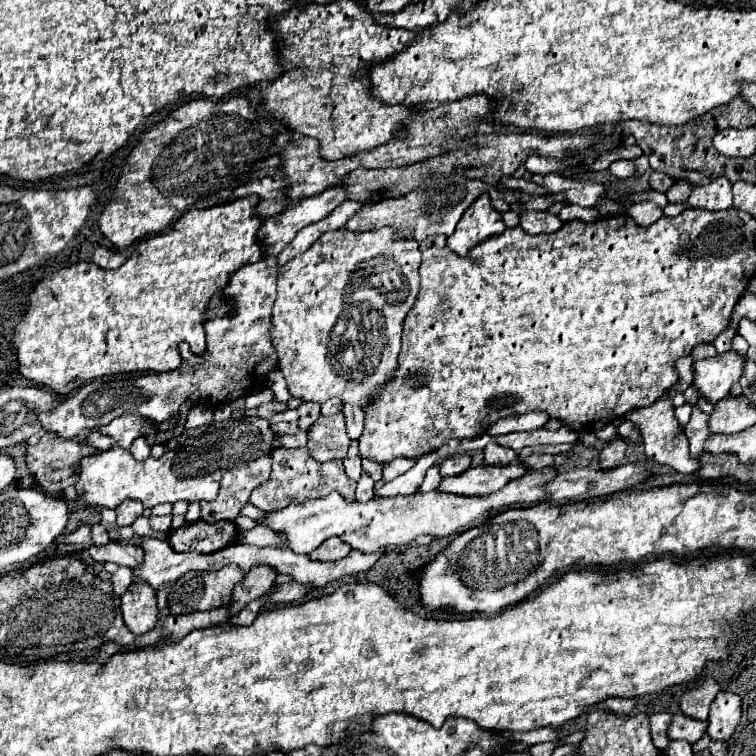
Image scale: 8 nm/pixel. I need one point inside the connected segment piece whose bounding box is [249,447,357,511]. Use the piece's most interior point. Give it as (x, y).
(296, 476)

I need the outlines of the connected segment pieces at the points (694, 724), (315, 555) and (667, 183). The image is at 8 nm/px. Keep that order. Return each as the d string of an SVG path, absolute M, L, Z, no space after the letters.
M673 715L671 725L667 729L669 739L685 739L689 743L695 743L703 737L703 733L707 731L707 721L697 721L685 715Z
M331 537L329 541L325 541L323 545L319 545L319 547L311 553L311 559L317 559L317 561L339 561L339 559L343 559L349 551L351 551L351 547L345 545L339 537Z
M653 171L651 177L649 177L649 187L655 189L655 191L661 191L661 193L667 193L667 189L675 183L673 177L661 173L661 171Z

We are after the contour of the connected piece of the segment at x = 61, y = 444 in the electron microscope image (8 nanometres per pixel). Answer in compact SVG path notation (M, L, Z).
M45 433L37 445L27 447L25 451L25 463L29 473L35 477L35 481L39 483L39 487L47 493L61 493L63 489L67 489L69 485L73 485L77 481L77 467L79 461L87 455L95 455L97 451L89 445L81 445L75 439L61 439L55 433Z

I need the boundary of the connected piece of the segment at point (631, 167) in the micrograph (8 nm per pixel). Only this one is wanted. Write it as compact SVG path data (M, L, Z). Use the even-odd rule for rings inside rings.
M615 161L615 163L611 163L611 167L609 167L609 173L613 175L613 177L619 177L619 179L627 179L627 177L631 177L633 173L635 173L635 163L633 161Z

